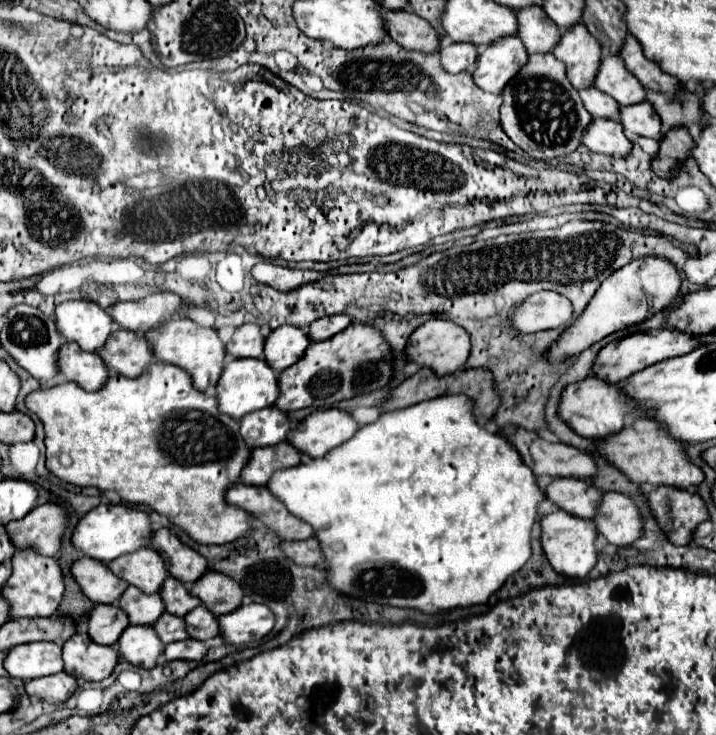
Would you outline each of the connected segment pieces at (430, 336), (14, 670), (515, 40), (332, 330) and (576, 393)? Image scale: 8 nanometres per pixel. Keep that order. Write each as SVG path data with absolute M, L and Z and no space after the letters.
M431 318L409 336L407 346L405 346L405 358L419 366L431 368L437 376L445 376L445 374L453 374L455 370L461 370L465 366L469 348L471 348L469 334L461 326L457 326L455 322L449 322L449 320Z
M27 642L13 646L5 656L3 668L11 678L19 680L31 680L61 672L61 646L53 642Z
M507 36L489 44L477 60L477 70L473 74L475 84L491 94L501 94L507 82L523 68L529 54L519 36Z
M329 316L329 318L321 318L317 322L313 322L309 326L309 338L311 342L319 342L319 340L327 340L331 336L335 336L337 332L345 330L351 324L349 316Z
M589 376L585 380L565 386L565 390L561 392L561 402L557 406L557 414L573 432L577 432L583 438L595 440L621 430L623 418L627 414L637 414L637 410L627 398L623 398L621 384L609 384L595 376Z

